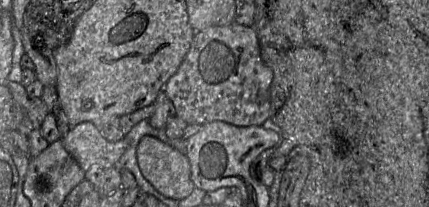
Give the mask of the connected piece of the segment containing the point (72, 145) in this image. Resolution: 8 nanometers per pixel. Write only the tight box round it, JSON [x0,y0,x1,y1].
[61,121,128,171]

